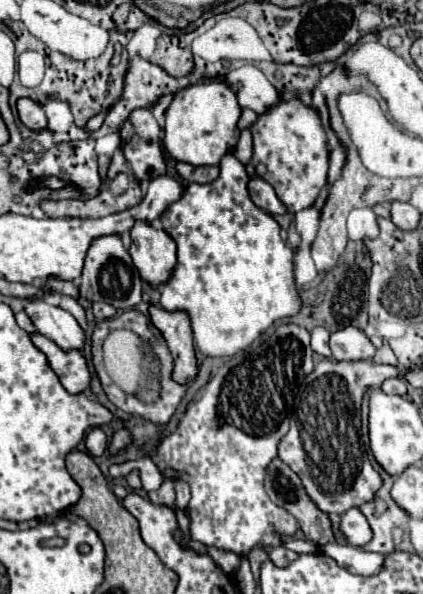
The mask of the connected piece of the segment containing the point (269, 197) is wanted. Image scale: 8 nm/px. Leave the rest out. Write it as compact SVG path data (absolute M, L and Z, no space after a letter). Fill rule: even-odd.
M256 176L256 178L250 178L248 190L250 190L252 202L254 202L258 208L262 208L264 212L268 212L268 214L272 214L272 216L276 216L276 214L286 214L286 212L288 212L286 206L282 206L282 202L278 200L274 188L272 188L268 182L264 182L262 178L258 178L258 176Z

